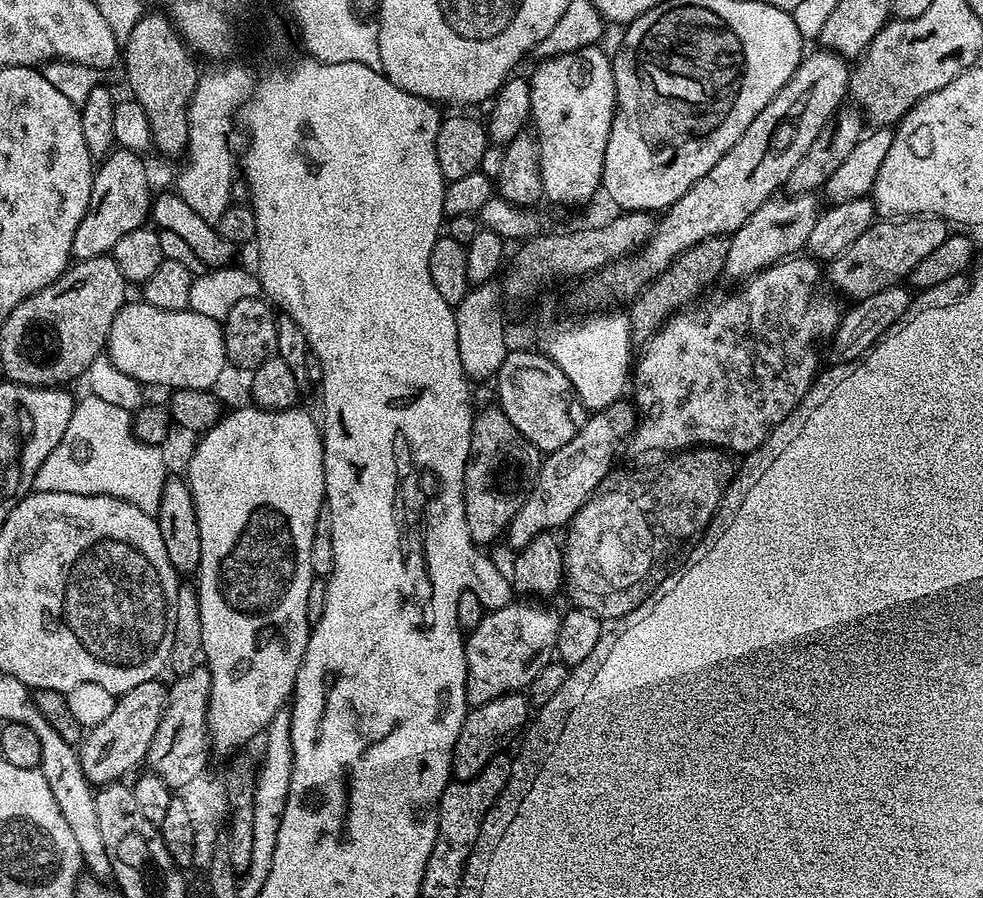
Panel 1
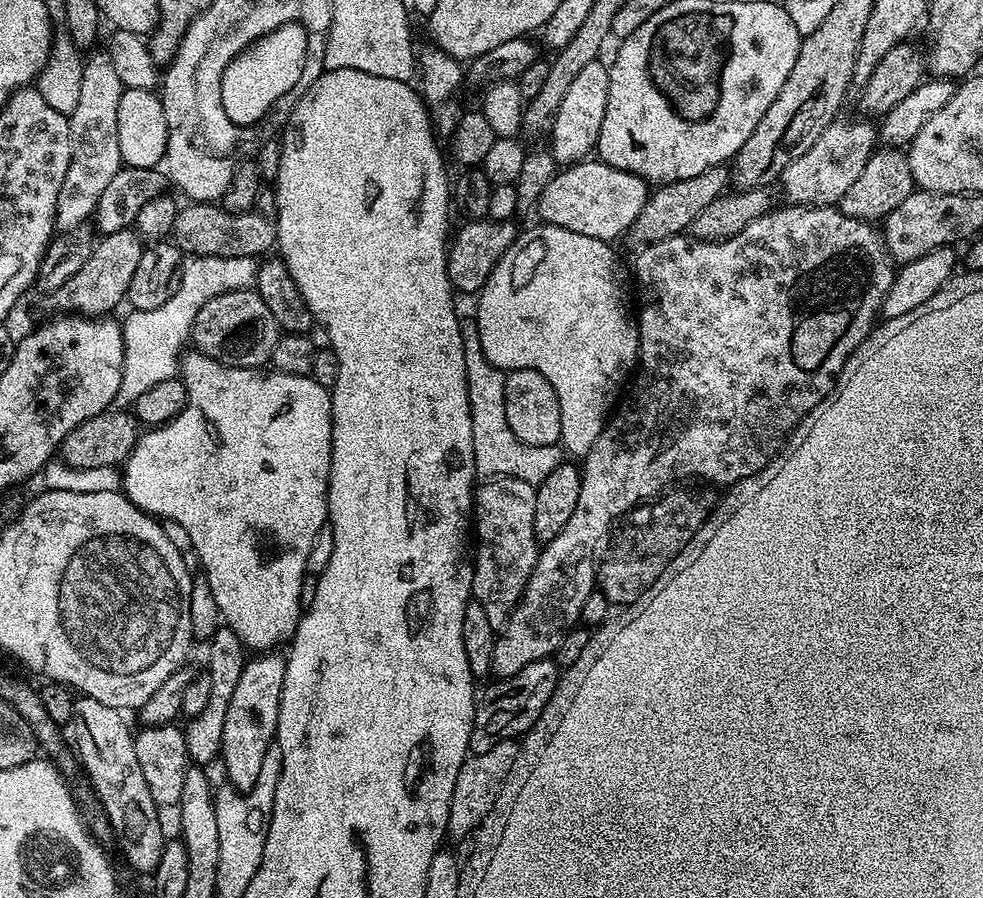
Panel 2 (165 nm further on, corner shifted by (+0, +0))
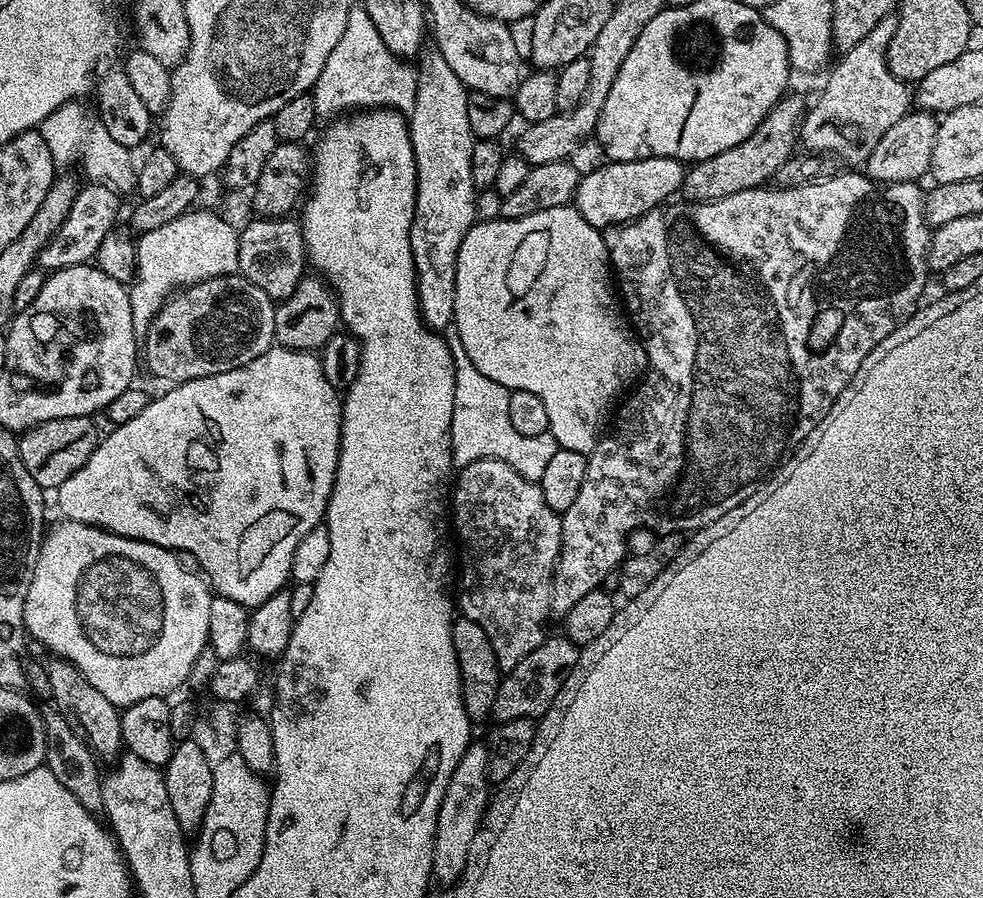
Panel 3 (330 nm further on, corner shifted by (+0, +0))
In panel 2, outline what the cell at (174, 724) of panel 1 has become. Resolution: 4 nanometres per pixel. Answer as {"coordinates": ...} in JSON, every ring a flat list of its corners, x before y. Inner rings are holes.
{"coordinates":[[221,626,215,632,212,639,207,641,206,648,208,648,206,679,210,684,210,700,206,702,206,708,200,714,187,721,188,724,184,728,184,742,188,747,189,757,200,766,208,765,219,757,226,706,230,706,234,686,238,686,238,678,246,663,246,649,243,642,234,634,234,630,230,630,227,626]]}

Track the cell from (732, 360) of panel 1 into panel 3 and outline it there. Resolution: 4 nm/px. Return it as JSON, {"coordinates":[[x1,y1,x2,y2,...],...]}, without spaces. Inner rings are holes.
{"coordinates":[[860,170,840,171,844,172,837,176,828,174,802,186,761,186,730,194,730,198,701,204,665,202,629,224,613,224,604,232,608,259,619,280,618,292,627,315,636,316,634,328,644,339,648,367,646,375,633,387,637,388,629,394,628,401,619,405,620,413,618,408,612,433,610,428,607,434,597,439,594,451,587,453,588,465,586,478,582,478,582,490,578,490,578,498,574,498,570,510,561,515,560,557,556,559,552,579,553,617,563,618,586,594,599,589,606,574,619,569,629,551,628,535,635,530,636,524,640,528,653,528,656,532,699,531,722,514,729,513,734,506,746,502,746,498,772,479,780,465,812,433,814,425,826,418,838,394,842,394,854,374,858,374,858,366,866,362,866,354,870,354,882,338,895,337,915,314,930,277,928,247,932,244,933,234,924,216,925,193,922,188,920,192,921,185,916,182,882,184]]}

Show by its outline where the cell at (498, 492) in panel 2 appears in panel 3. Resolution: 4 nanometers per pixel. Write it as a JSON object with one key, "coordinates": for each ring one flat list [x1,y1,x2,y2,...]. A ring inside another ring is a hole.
{"coordinates":[[497,460,470,462,459,469,450,508,454,513,455,531,457,528,464,532,464,544,468,547,468,565,460,576,459,611,460,608,464,611,461,612,463,619,478,622,478,626,486,630,486,638,490,638,490,646,494,646,501,673,508,672,518,666,530,650,538,650,546,638,544,627,552,616,552,579,562,542,561,513,546,506,546,498,542,498,537,481,522,478,518,470]]}

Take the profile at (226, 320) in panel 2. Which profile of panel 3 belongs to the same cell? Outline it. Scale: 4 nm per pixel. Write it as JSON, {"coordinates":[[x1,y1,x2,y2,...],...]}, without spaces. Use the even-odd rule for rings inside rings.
{"coordinates":[[233,274,230,276,219,276,218,278,210,278,209,280,199,280,196,284,190,284,187,288,177,291,175,295,164,301,161,308,156,311,156,316,152,319,152,325,148,328,147,336,142,340,142,360,148,363,148,368,160,380,172,380,173,385,185,384,194,378,206,378,210,374,222,374,226,370,234,370,238,366,246,366,250,362,254,362,254,358,258,358,263,352,273,347,276,339,276,331,274,330,274,318,276,317,276,304,262,290,258,290,258,286,254,286,254,282,250,282,245,276]]}

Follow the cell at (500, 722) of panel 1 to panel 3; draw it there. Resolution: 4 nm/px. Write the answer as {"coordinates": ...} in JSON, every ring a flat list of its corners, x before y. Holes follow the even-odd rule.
{"coordinates":[[549,635,542,642,542,646,538,646,538,650,530,650,530,654,526,654,526,658,518,662,518,666,503,673,498,686,498,698,494,698,492,716,497,721,518,718,539,721,540,717,546,714,546,710,550,710,554,698,558,698,558,690,562,690,570,670,578,662,579,657,580,648,565,635]]}

